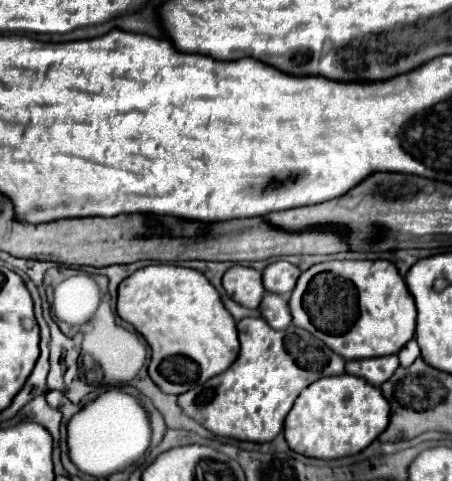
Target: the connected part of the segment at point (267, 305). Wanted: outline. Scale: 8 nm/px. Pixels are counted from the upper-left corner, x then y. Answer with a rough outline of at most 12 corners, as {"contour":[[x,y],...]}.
{"contour":[[266,292],[260,302],[262,318],[282,330],[290,324],[288,302]]}

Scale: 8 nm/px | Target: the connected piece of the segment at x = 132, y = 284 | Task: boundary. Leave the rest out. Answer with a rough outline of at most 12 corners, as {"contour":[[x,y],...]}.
{"contour":[[150,264],[118,286],[118,316],[178,396],[240,350],[234,318],[192,268]]}

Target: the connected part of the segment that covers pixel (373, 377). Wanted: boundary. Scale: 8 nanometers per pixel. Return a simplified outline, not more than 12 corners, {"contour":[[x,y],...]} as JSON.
{"contour":[[398,356],[346,362],[348,374],[380,386],[398,368]]}

